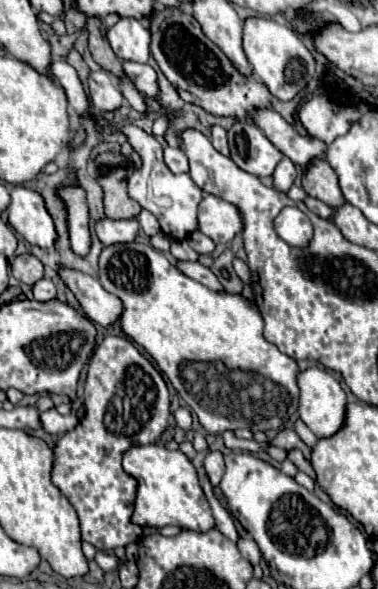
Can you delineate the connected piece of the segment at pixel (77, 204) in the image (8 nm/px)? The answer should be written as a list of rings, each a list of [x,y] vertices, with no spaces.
[[[78,186],[68,190],[60,190],[62,200],[68,208],[68,228],[72,250],[80,256],[86,256],[90,250],[90,232],[88,232],[88,206],[84,200],[84,192]]]

